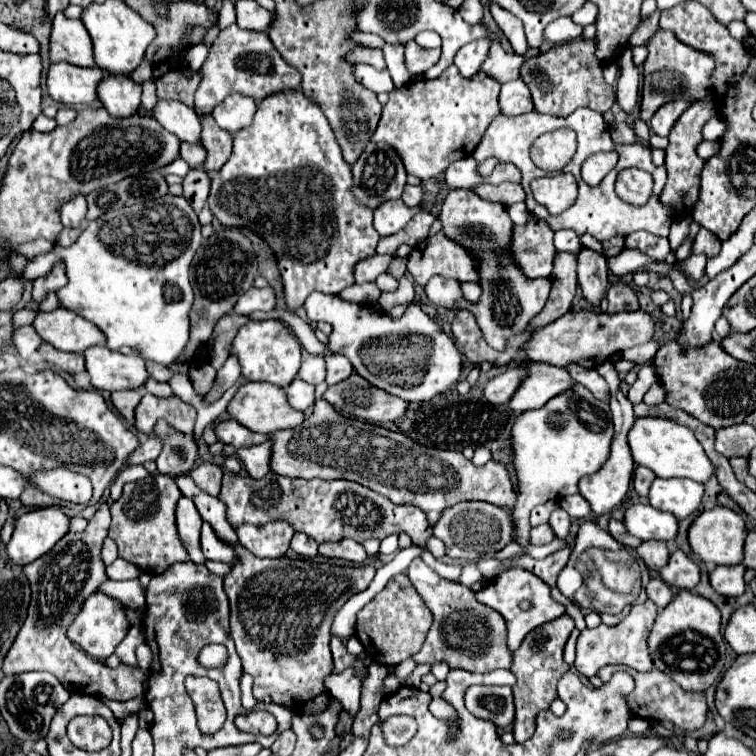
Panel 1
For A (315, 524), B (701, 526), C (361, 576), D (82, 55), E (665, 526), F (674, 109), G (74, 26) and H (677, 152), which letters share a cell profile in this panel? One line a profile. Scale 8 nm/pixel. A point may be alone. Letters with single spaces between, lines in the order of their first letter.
A
B
C
D G
E
F
H

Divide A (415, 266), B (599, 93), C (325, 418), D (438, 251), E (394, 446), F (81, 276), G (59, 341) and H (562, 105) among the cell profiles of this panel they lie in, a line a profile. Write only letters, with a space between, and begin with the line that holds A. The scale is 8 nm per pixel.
A D
B H
C E
F
G

